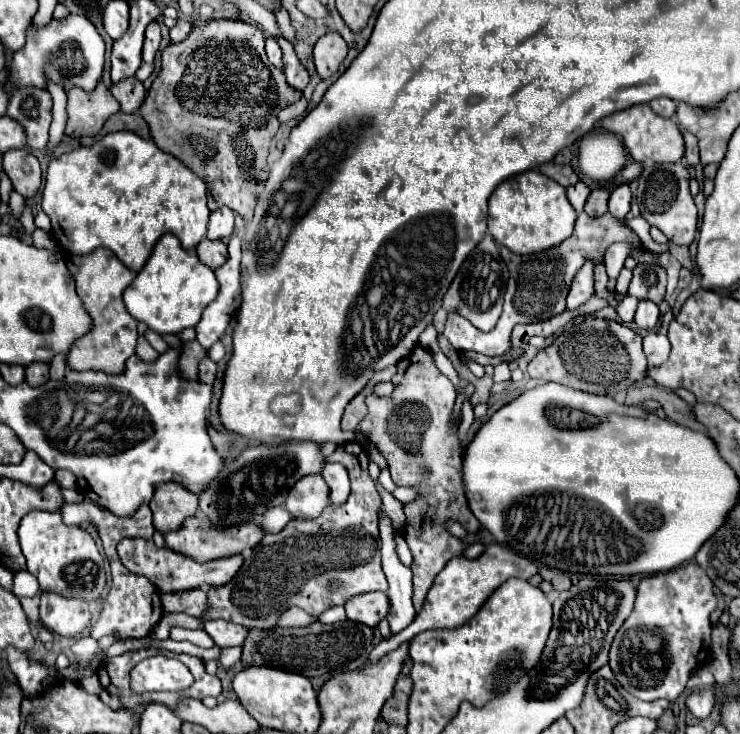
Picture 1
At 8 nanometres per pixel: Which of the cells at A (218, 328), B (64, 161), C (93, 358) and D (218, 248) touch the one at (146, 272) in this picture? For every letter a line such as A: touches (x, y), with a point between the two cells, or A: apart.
A: touches (212, 300)
B: touches (158, 240)
C: touches (124, 302)
D: touches (202, 262)

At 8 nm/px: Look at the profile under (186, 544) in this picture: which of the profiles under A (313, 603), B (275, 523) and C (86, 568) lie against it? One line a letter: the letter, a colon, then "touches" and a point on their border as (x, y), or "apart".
A: touches (256, 544)
B: touches (259, 526)
C: apart

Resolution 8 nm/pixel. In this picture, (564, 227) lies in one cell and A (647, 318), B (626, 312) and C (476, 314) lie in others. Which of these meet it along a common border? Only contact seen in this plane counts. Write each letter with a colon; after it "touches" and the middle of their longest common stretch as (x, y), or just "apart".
A: apart
B: apart
C: touches (493, 238)

